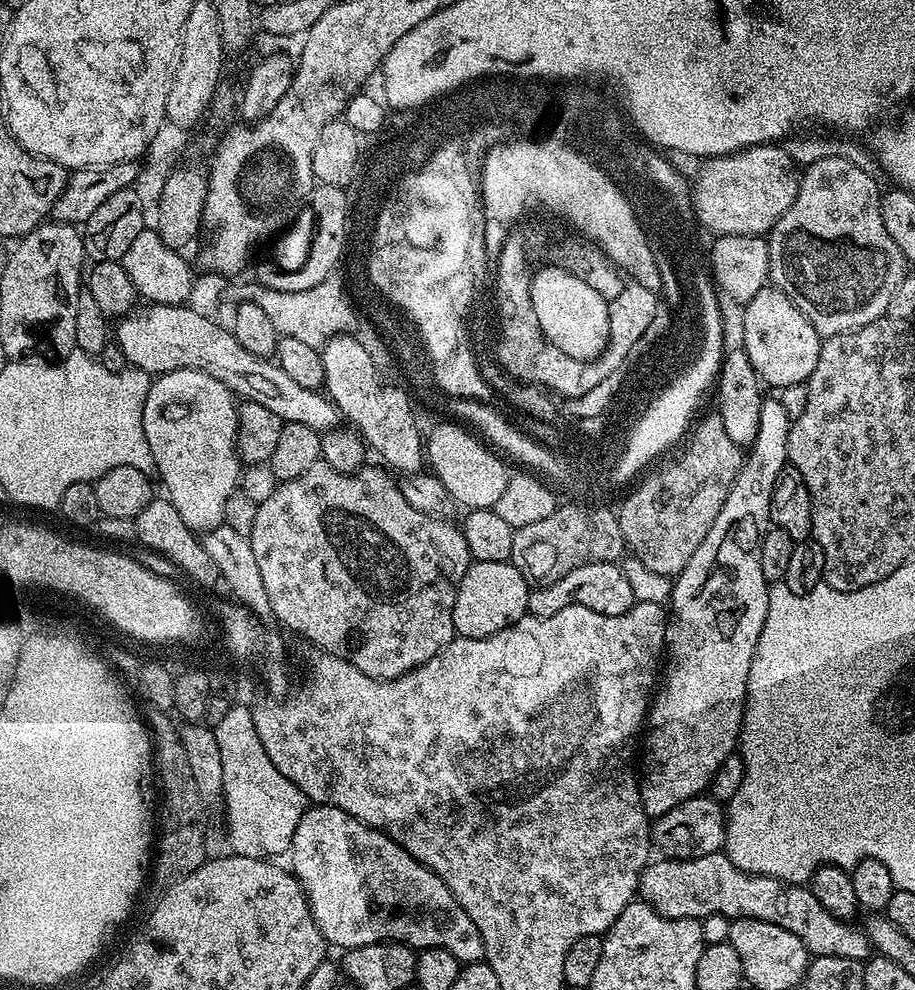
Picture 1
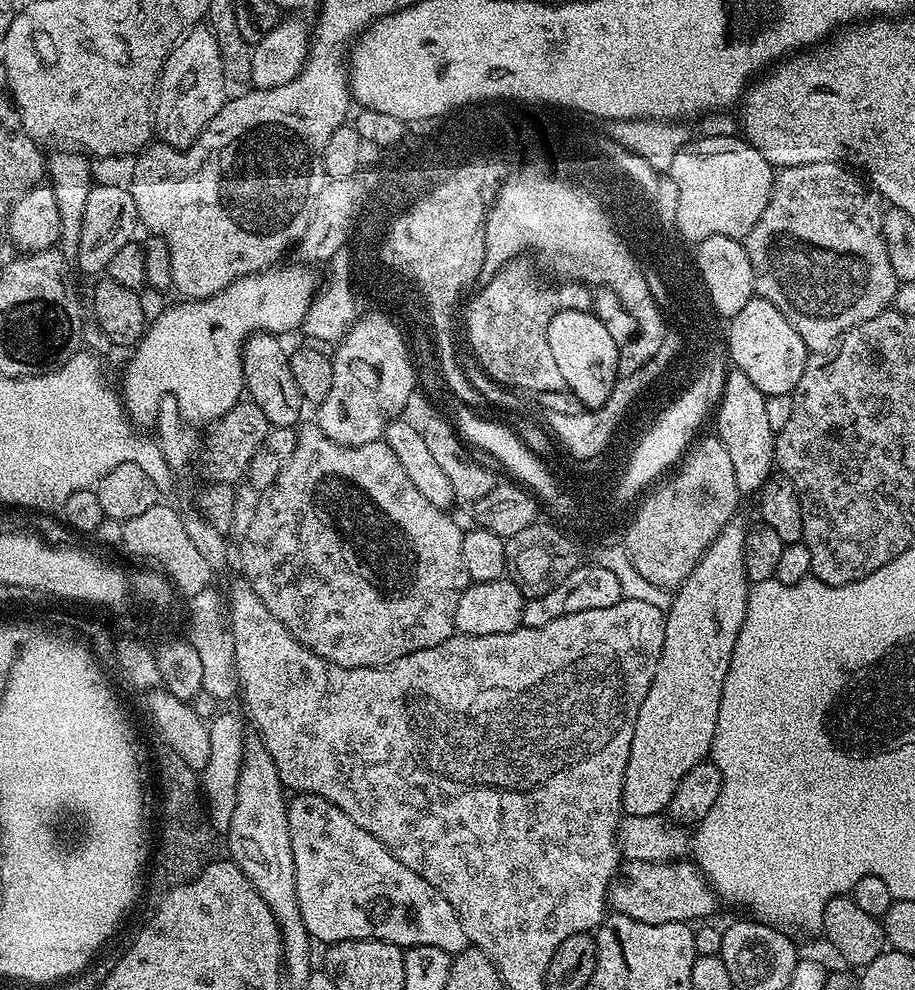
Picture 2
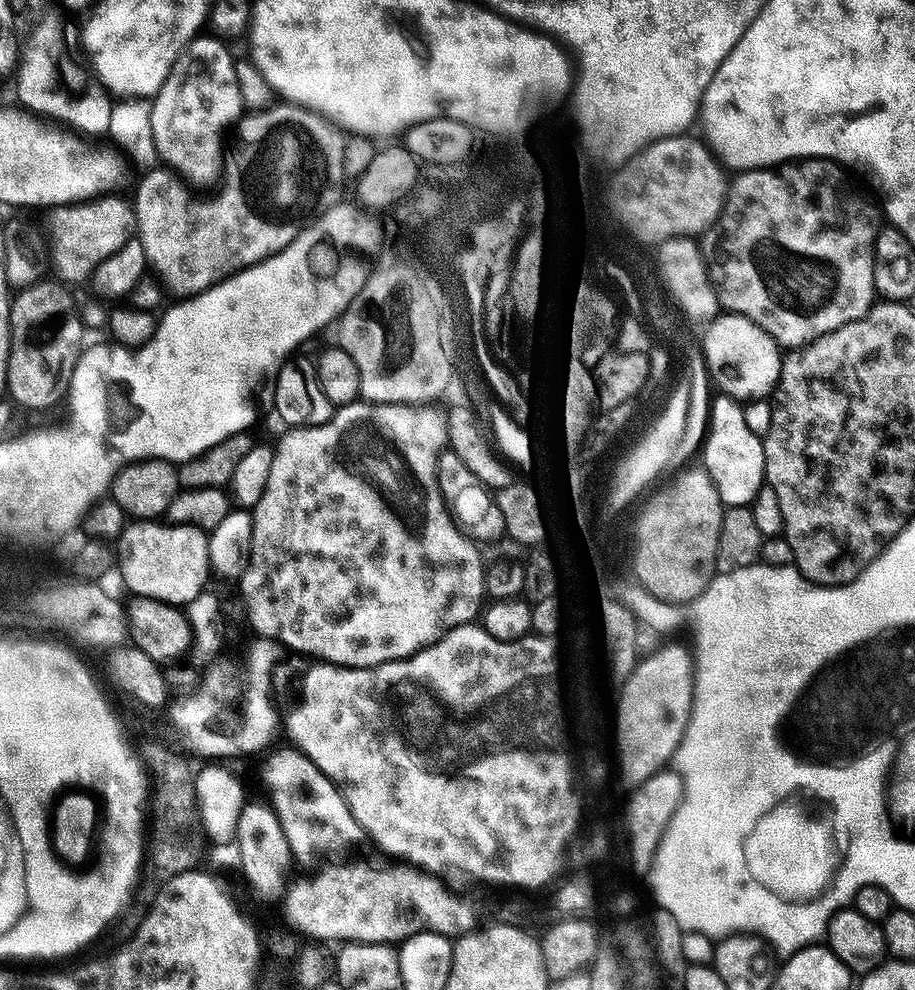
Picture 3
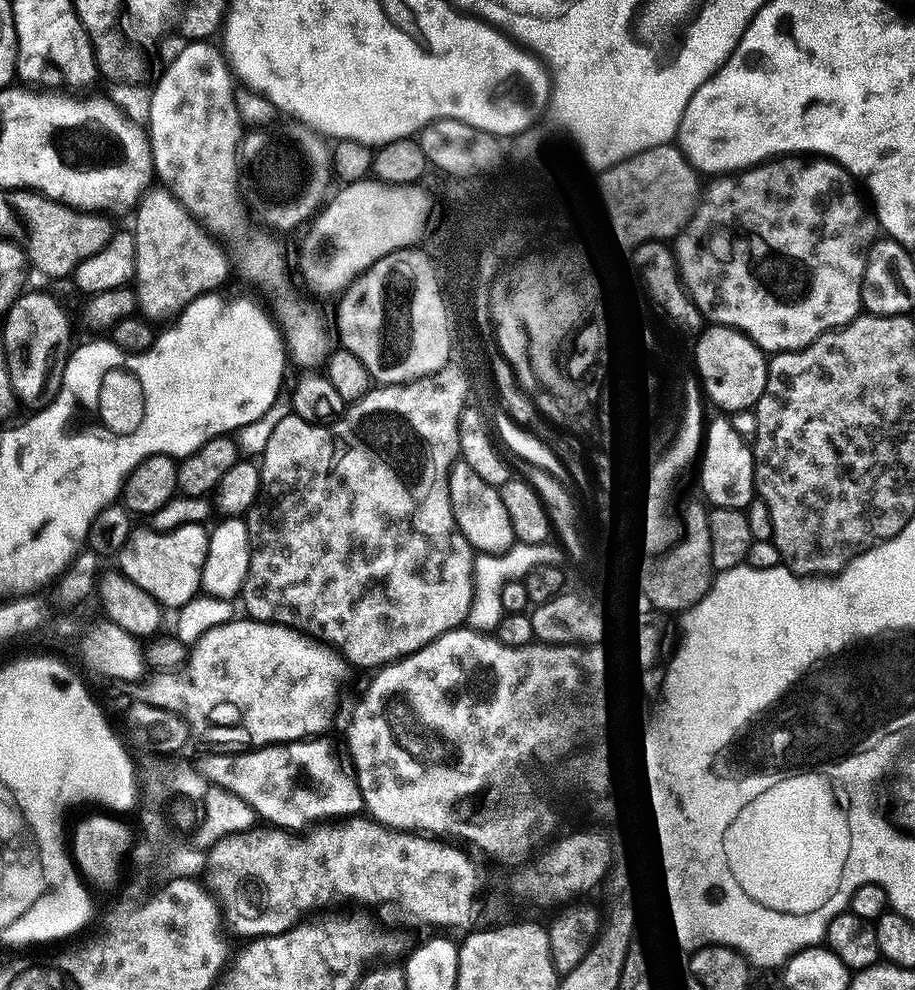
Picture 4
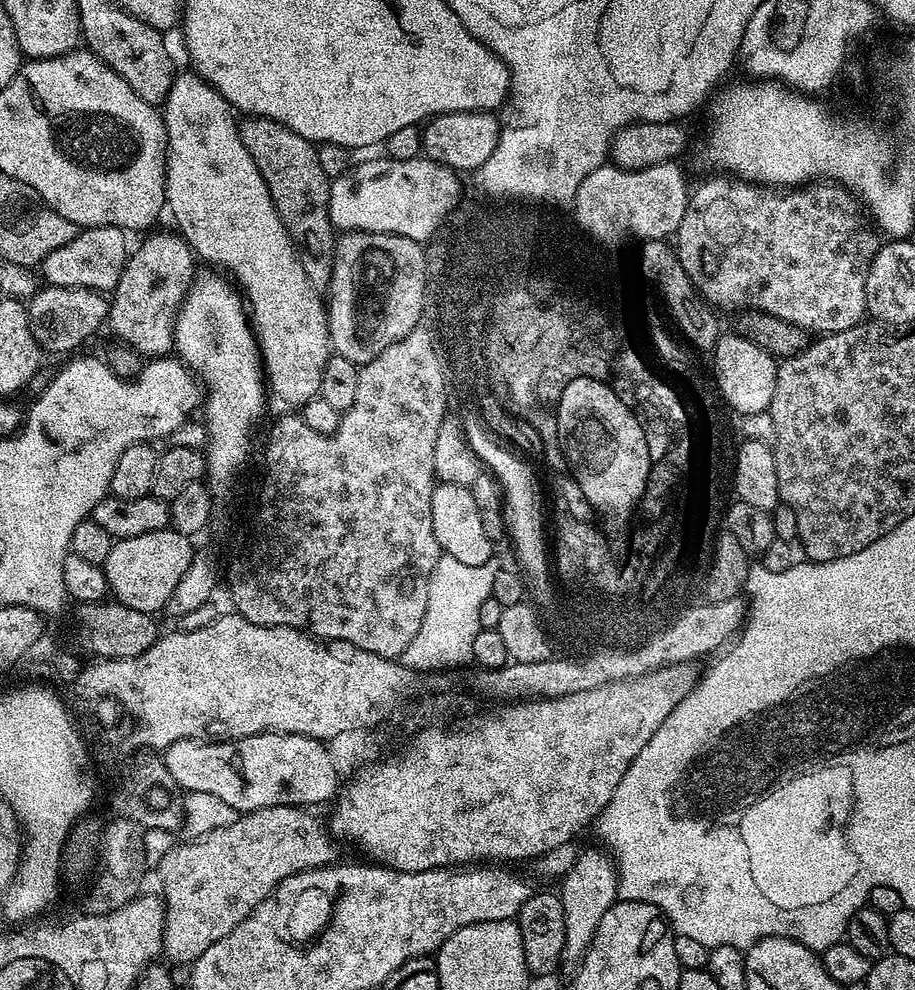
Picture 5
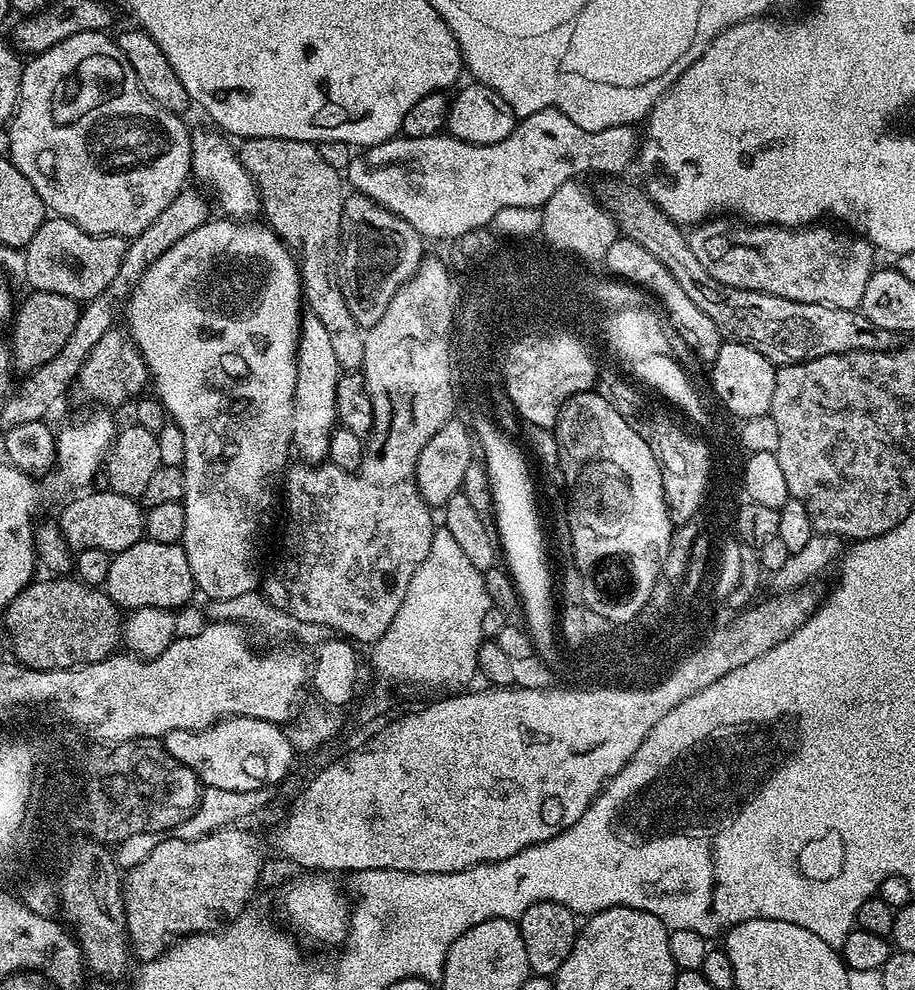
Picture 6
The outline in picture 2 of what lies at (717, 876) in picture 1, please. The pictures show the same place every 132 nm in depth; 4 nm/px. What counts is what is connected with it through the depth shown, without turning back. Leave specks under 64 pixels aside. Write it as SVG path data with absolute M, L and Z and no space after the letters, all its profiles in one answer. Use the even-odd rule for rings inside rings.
M625 859L608 887L607 903L618 916L647 924L679 924L703 921L718 905L718 897L695 863L660 863Z

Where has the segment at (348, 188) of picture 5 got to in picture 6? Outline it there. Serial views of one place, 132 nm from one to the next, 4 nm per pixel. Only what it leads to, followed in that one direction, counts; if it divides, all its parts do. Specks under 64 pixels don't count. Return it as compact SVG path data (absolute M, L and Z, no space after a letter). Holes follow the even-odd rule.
M547 108L523 117L508 137L493 144L471 144L447 134L426 138L401 135L385 144L373 144L365 151L368 152L365 156L357 155L352 159L346 180L351 187L352 184L356 187L353 189L359 195L369 196L374 203L410 222L414 230L424 238L433 236L436 240L448 240L451 236L459 238L476 229L487 229L500 210L514 207L514 196L510 194L516 186L512 184L526 184L526 180L536 180L536 166L568 162L576 146L600 146L598 133L582 130L582 126L574 126L566 114L556 108Z

